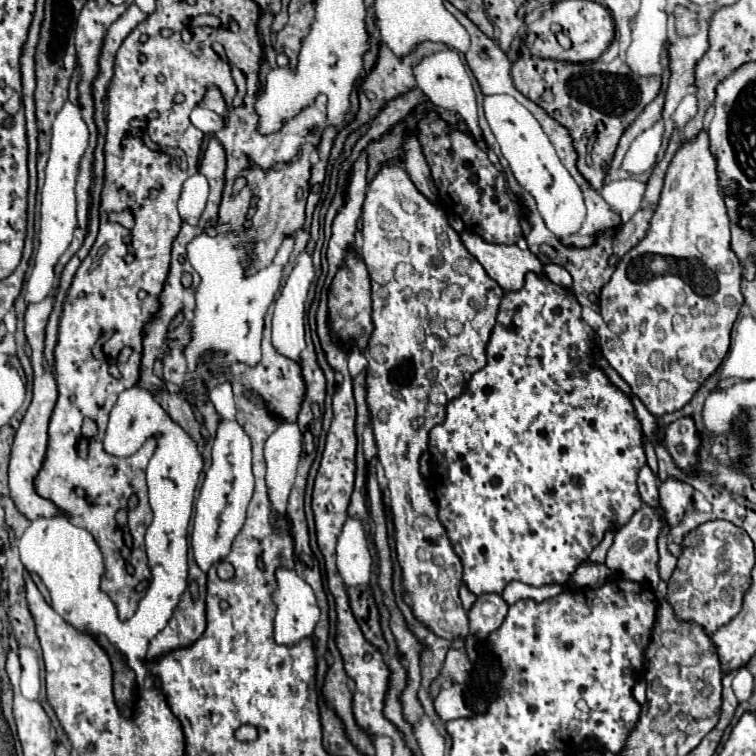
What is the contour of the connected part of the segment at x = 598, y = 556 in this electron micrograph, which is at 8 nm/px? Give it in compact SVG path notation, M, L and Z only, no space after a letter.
M614 530L608 532L608 536L604 536L604 540L592 550L592 554L588 556L590 564L604 564L604 558L606 558L606 552L608 552L608 548L612 544L612 538L614 538Z

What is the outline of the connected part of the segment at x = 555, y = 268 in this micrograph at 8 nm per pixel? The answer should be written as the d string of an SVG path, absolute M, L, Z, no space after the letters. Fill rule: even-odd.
M552 262L544 264L544 274L556 284L564 284L564 288L572 286L572 276L564 268L560 268L558 264L552 264Z

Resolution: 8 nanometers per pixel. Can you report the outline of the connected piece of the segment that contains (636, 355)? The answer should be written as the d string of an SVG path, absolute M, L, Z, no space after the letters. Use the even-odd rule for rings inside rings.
M700 132L694 140L686 142L674 156L674 160L670 162L670 168L666 172L666 180L664 180L664 188L662 188L662 196L660 196L660 204L654 212L654 218L650 222L650 228L646 232L646 236L628 252L620 258L610 282L602 288L602 294L600 294L600 312L604 316L604 324L598 328L598 336L600 336L600 346L602 346L602 352L604 352L604 358L608 360L608 364L622 376L622 380L626 380L626 384L632 388L632 394L636 394L642 404L646 406L646 410L652 414L652 416L658 416L662 418L664 414L672 414L680 408L684 408L692 398L694 394L700 390L700 386L722 366L722 360L726 358L728 354L728 348L730 348L730 332L732 332L732 326L734 322L738 320L738 314L740 314L740 306L744 304L744 294L742 294L742 266L740 266L740 260L738 256L734 254L732 246L730 246L730 218L728 218L728 212L726 212L726 206L724 206L724 196L718 188L718 176L716 176L716 158L712 156L710 152L710 146L708 146L708 136L706 132ZM654 258L664 258L664 260L674 260L670 262L672 266L668 266L668 270L664 272L654 272L650 268L652 260Z

